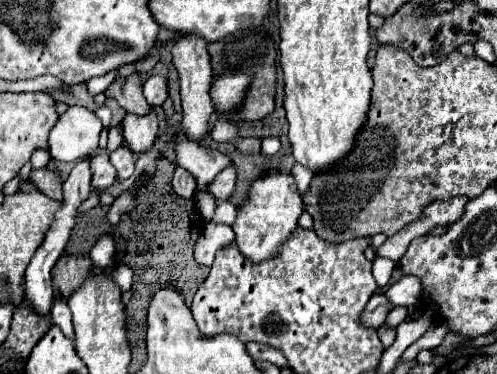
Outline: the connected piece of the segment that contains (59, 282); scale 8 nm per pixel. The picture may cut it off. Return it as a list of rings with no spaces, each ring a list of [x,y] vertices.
[[[60,256],[56,266],[52,268],[52,284],[56,290],[56,296],[68,298],[80,284],[90,276],[90,258],[82,256]]]

